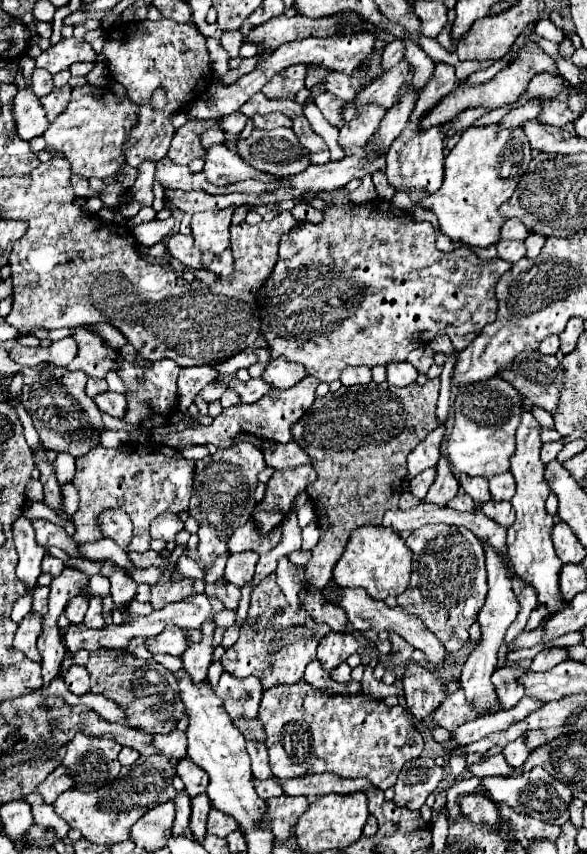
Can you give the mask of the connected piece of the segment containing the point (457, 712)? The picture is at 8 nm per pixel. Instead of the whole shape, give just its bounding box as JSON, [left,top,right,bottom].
[433,689,481,729]

